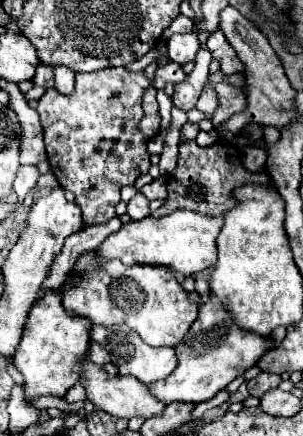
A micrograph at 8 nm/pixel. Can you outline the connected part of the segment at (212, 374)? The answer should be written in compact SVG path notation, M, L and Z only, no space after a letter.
M207 298L203 308L199 310L197 320L193 322L191 330L185 338L175 346L177 354L177 368L159 382L149 384L149 392L161 400L163 404L171 402L191 402L199 404L213 398L221 388L233 382L237 376L243 376L245 370L255 366L263 352L271 348L269 338L259 338L259 334L251 334L247 330L235 330L231 326L231 318L223 314L223 308L215 298Z

